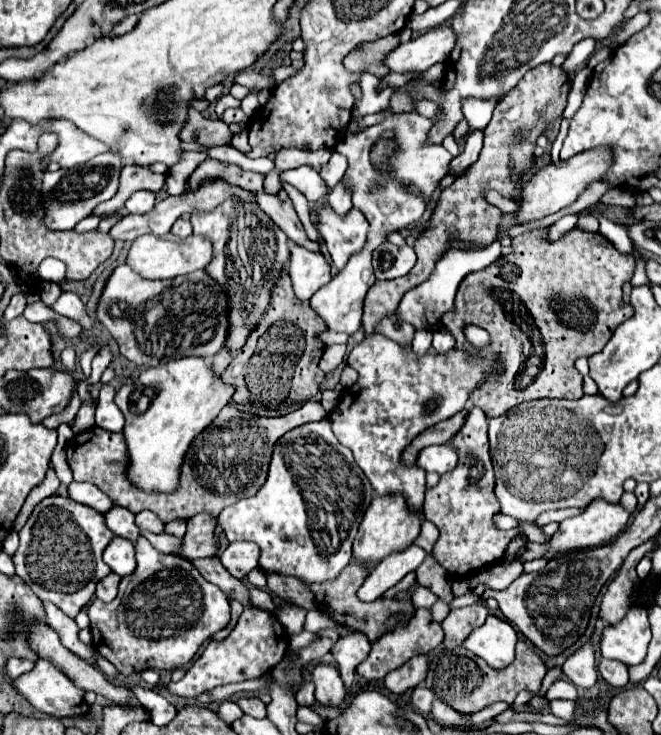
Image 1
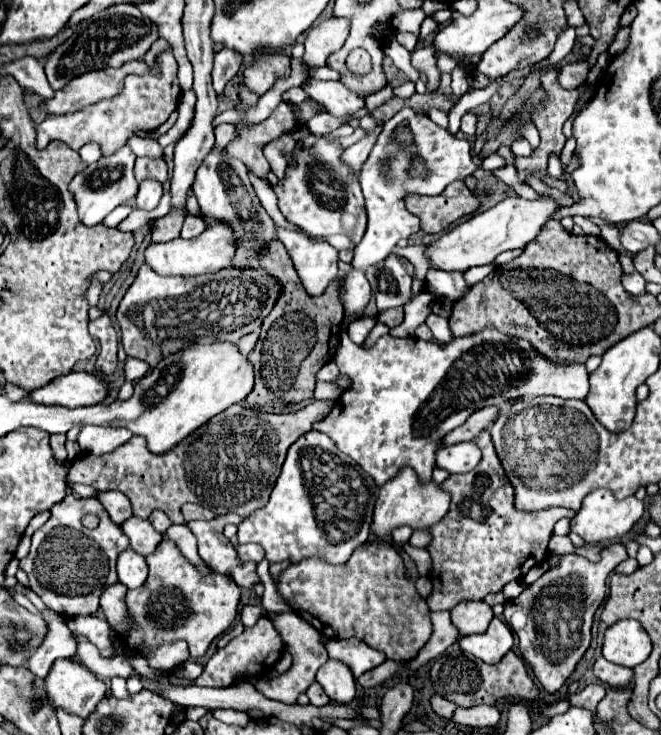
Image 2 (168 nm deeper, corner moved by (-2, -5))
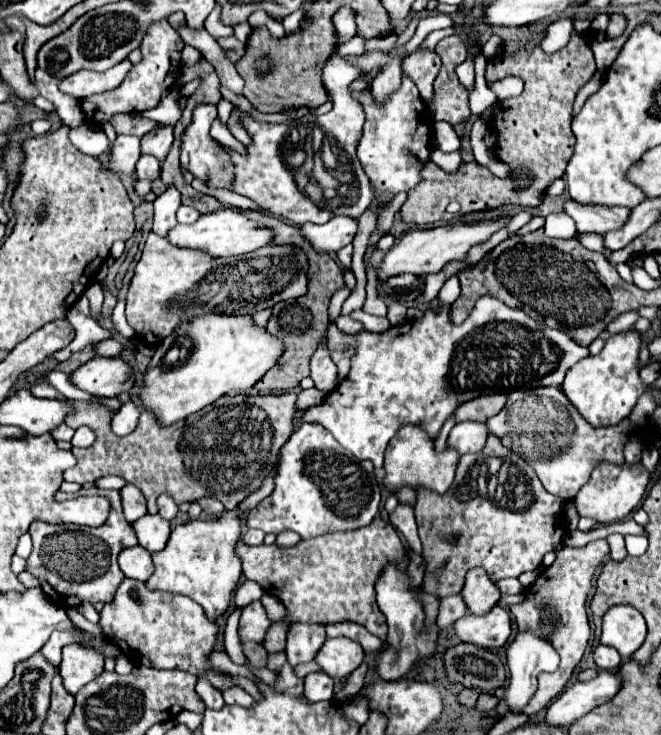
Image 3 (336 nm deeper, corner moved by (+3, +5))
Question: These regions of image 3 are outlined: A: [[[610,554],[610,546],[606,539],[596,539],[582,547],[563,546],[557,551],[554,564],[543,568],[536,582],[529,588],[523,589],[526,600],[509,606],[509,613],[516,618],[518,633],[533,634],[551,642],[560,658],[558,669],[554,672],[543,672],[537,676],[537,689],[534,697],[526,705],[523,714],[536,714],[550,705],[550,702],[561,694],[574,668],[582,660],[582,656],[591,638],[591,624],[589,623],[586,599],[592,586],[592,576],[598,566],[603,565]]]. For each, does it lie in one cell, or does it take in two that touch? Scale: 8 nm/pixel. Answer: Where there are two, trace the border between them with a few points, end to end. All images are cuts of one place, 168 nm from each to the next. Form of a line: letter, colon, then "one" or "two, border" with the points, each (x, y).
A: one

